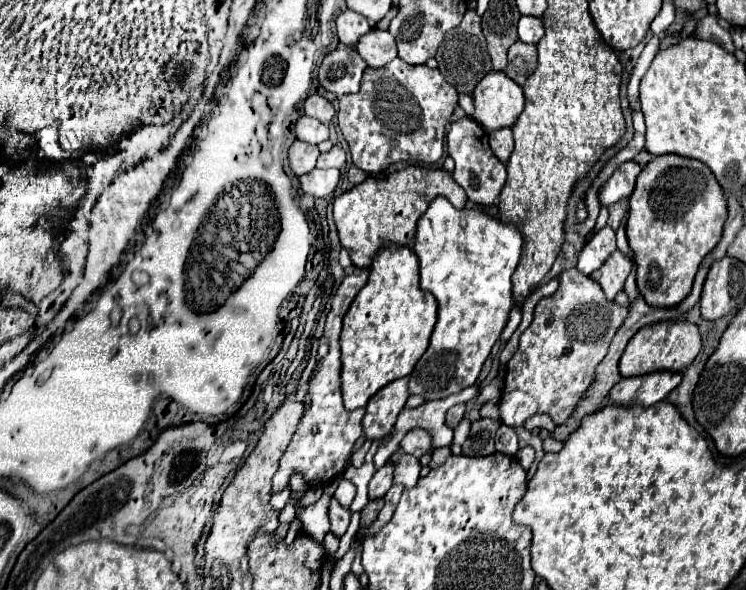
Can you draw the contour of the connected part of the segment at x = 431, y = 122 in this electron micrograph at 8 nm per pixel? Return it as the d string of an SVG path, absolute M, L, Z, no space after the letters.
M394 58L384 68L366 68L362 76L360 92L342 96L338 100L338 126L350 146L352 162L356 168L380 176L394 162L418 162L418 164L434 164L444 154L444 136L446 124L454 112L458 102L458 92L450 86L438 70L428 68L426 64L410 66L400 58Z

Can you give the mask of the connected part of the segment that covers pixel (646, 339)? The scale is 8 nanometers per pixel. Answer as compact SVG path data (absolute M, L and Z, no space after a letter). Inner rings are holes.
M666 320L658 324L650 324L640 328L632 340L628 342L622 358L620 358L620 374L622 376L640 376L656 370L674 370L682 372L700 352L702 338L698 326L688 320Z

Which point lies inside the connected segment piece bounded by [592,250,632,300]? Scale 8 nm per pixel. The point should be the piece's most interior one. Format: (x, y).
(613, 275)

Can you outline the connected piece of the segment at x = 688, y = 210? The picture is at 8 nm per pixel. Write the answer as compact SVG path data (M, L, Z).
M664 154L650 160L630 196L626 236L638 264L638 292L650 306L670 308L692 290L702 258L718 244L728 218L728 202L714 172L700 160Z

